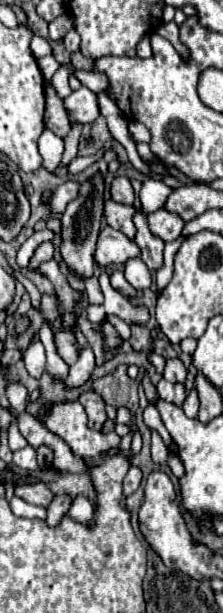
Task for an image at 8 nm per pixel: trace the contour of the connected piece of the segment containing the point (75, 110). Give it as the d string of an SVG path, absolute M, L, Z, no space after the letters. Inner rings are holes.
M79 87L65 99L65 109L69 113L71 121L79 123L93 123L99 117L99 105L97 105L97 93L93 93L87 87Z

